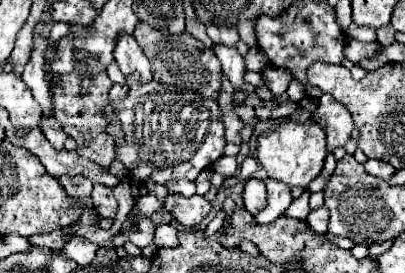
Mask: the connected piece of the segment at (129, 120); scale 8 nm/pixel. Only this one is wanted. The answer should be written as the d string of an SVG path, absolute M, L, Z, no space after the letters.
M127 77L127 85L129 95L109 103L117 111L117 119L125 131L125 145L117 151L117 159L125 165L133 181L145 183L153 179L159 185L181 177L195 181L205 167L223 155L225 129L217 101L191 91L169 89L167 85L159 85L159 81L141 85L135 77Z

